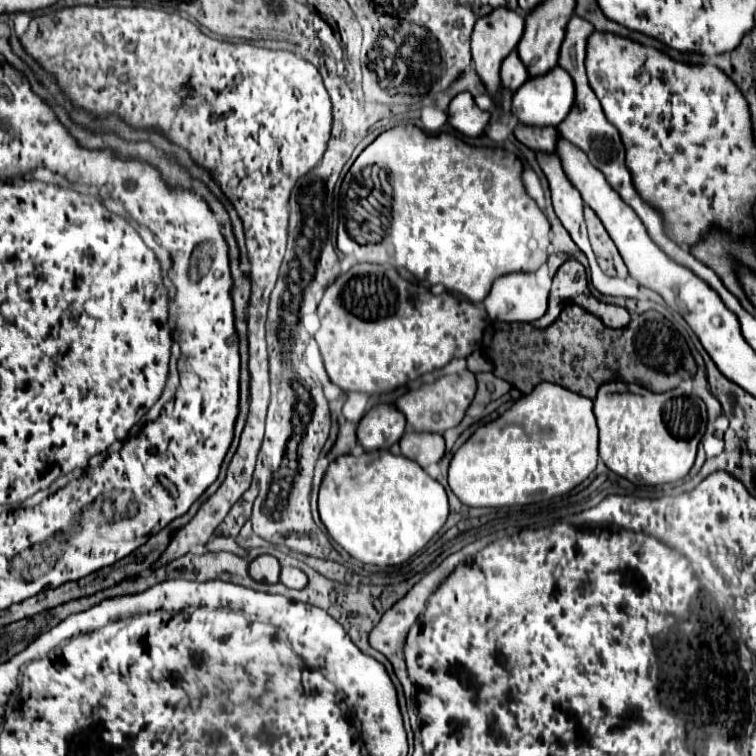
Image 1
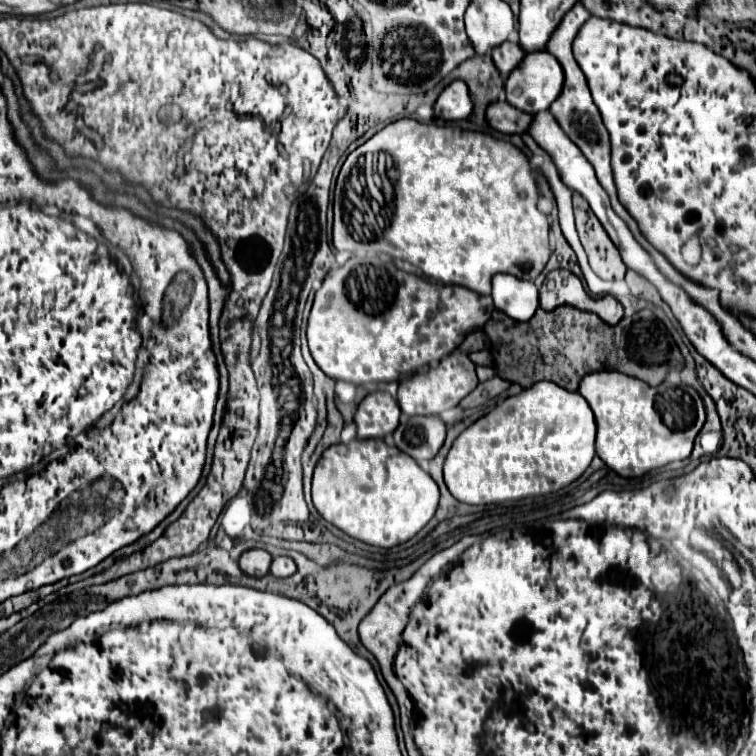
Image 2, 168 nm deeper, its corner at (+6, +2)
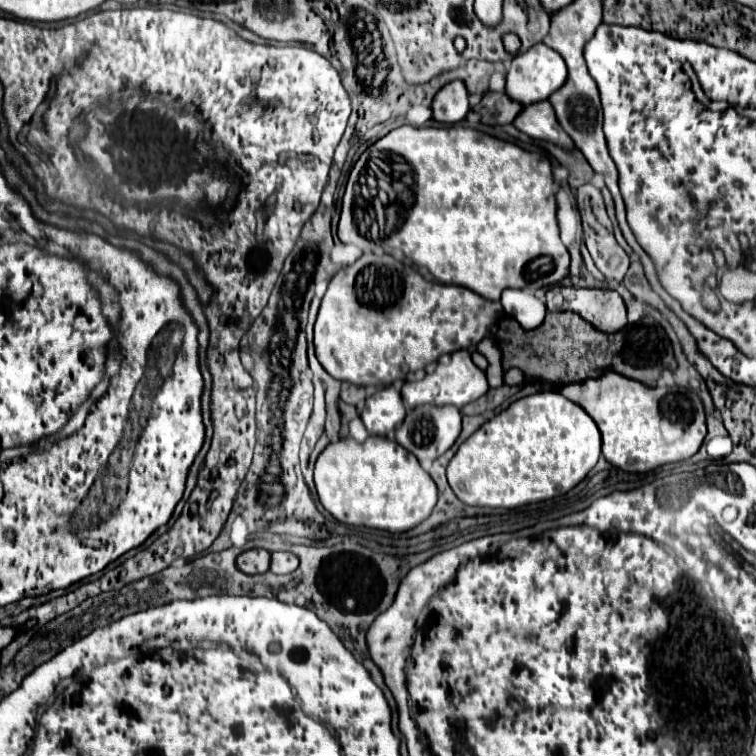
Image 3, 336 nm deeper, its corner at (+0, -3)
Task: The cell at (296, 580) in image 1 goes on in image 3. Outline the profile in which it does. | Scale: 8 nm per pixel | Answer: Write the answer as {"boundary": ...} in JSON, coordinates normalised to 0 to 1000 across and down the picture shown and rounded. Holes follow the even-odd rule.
{"boundary":[[[364,729],[364,731],[358,731],[358,750],[356,750],[356,755],[372,761],[372,758],[388,758],[393,750],[396,750],[393,734],[388,734],[382,729]]]}

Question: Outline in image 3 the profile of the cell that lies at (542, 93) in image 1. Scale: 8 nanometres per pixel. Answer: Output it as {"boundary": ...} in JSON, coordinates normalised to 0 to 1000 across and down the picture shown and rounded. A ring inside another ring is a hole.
{"boundary":[[[710,57],[694,70],[687,70],[684,75],[679,75],[668,104],[671,104],[668,123],[692,139],[700,139],[702,134],[724,131],[734,118],[739,118],[745,107],[750,104],[750,89],[747,89],[745,75],[737,67],[731,67],[721,57]]]}

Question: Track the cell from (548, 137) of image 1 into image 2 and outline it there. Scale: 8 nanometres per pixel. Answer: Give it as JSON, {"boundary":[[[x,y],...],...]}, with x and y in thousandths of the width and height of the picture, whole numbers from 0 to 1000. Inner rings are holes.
{"boundary":[[[652,135],[644,143],[644,161],[665,177],[694,177],[705,164],[705,153],[684,148],[684,143],[673,140],[671,135]]]}

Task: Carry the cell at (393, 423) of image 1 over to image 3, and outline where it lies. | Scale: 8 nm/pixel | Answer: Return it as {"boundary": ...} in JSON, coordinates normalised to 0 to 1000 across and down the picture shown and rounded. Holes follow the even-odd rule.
{"boundary":[[[520,509],[501,515],[496,522],[485,525],[483,541],[478,544],[478,554],[488,575],[515,575],[520,567],[530,562],[536,552],[536,538],[530,522]]]}

